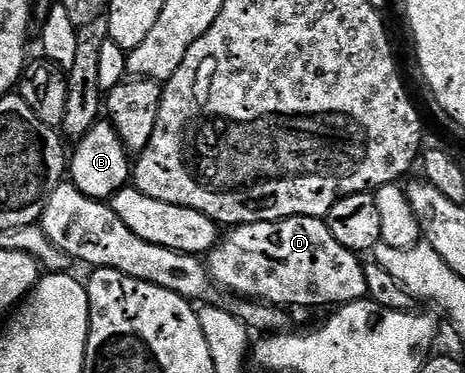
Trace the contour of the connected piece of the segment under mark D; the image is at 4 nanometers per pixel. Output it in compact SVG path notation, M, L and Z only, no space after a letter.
M282 218L280 222L250 222L228 229L206 255L205 265L216 287L224 286L232 295L267 302L271 306L338 308L367 298L367 281L360 255L337 244L322 218Z

